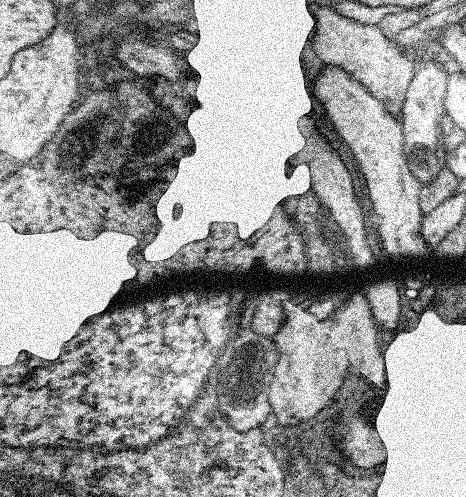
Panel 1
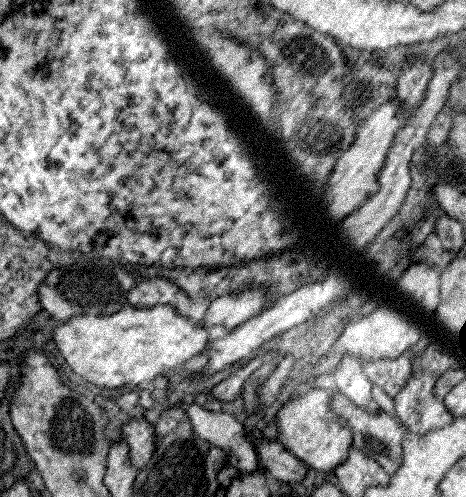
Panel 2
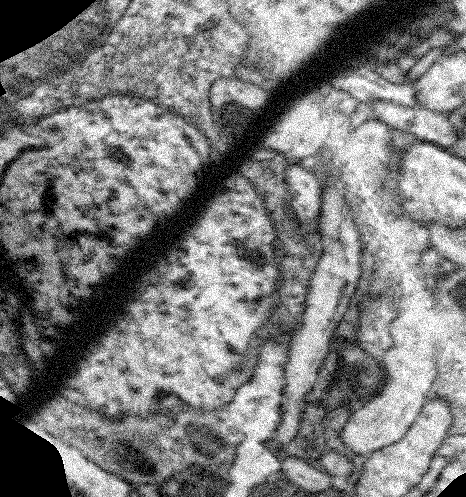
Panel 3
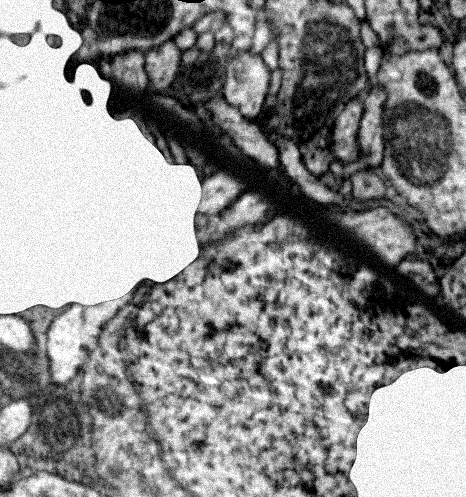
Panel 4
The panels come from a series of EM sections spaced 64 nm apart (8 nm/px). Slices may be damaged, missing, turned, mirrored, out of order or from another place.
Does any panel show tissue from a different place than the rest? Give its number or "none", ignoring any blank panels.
none

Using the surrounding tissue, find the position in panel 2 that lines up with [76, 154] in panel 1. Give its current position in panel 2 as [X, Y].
[302, 57]

